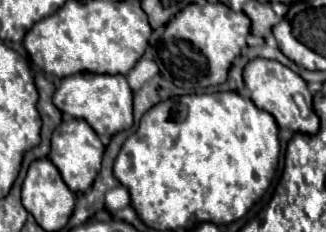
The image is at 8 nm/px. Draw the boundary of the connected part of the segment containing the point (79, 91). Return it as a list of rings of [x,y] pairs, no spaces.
[[[82,72],[82,74],[62,78],[60,86],[54,92],[54,106],[72,118],[86,120],[98,136],[112,136],[116,132],[128,130],[134,124],[132,90],[130,90],[126,78],[120,74],[110,76],[110,74]]]

